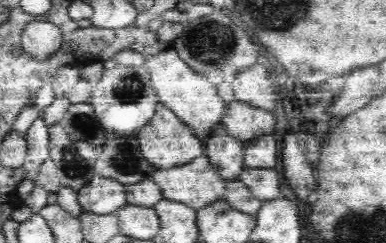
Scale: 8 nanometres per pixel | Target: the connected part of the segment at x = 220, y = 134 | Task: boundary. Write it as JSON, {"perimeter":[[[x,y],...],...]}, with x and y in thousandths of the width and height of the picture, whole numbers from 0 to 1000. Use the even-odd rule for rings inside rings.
{"perimeter":[[[567,514],[536,597],[531,638],[541,642],[547,683],[567,728],[585,745],[614,745],[637,691],[635,597],[611,564],[588,556],[583,527]]]}

